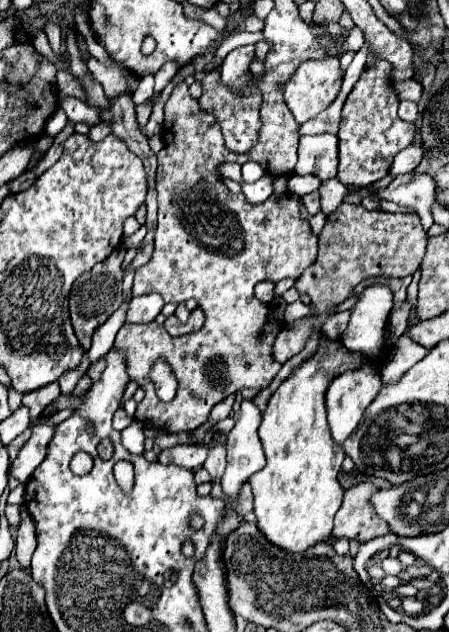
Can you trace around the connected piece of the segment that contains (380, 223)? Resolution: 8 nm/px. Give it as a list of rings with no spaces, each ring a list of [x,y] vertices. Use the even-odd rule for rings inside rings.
[[[342,203],[334,215],[328,215],[324,229],[320,231],[320,251],[314,265],[310,265],[298,279],[296,289],[306,293],[314,309],[314,317],[300,319],[294,325],[286,325],[274,343],[274,357],[280,363],[286,363],[294,357],[308,341],[314,329],[320,329],[322,323],[332,315],[330,309],[340,305],[350,291],[364,279],[386,275],[386,277],[406,277],[412,275],[424,253],[426,253],[426,233],[420,225],[420,219],[414,215],[396,215],[386,211],[366,211],[362,205]]]

